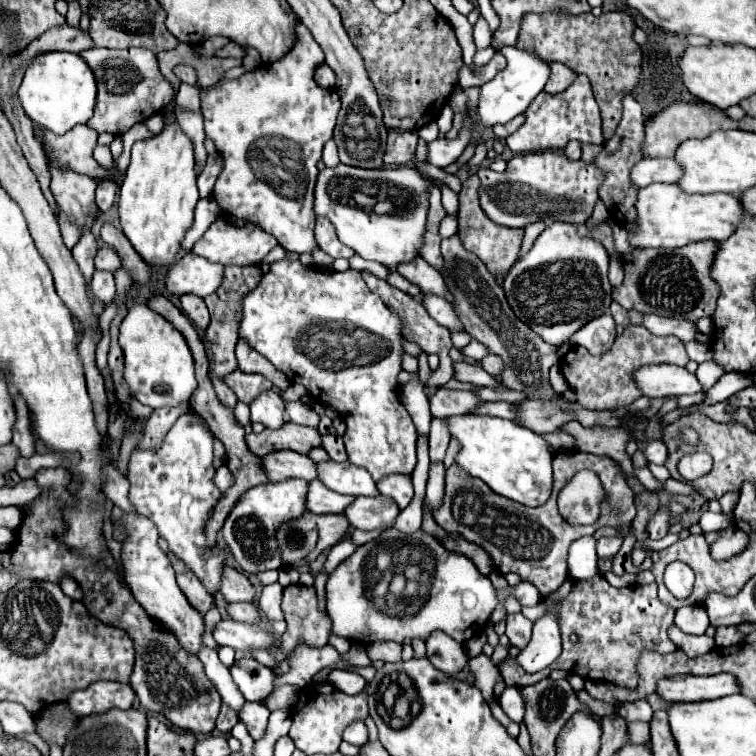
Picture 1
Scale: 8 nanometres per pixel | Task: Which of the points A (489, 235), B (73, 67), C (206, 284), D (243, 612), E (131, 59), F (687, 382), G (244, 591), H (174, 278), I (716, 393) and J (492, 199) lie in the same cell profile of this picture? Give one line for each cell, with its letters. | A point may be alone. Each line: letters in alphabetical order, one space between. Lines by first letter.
A
B
C H
D
E
F
G
I
J

